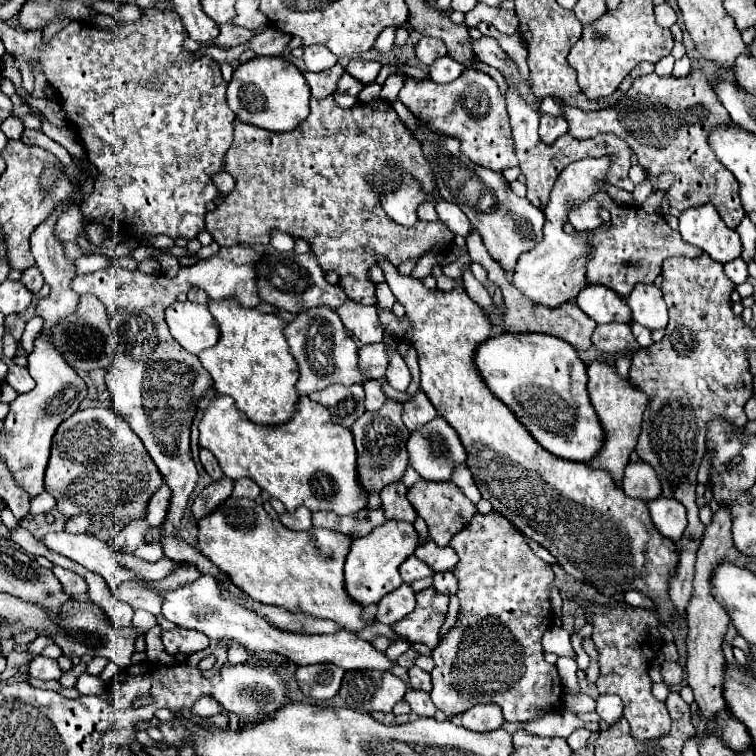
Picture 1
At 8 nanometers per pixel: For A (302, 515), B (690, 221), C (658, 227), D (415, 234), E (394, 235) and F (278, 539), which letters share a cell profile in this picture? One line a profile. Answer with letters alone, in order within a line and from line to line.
A
B
C
D E
F

